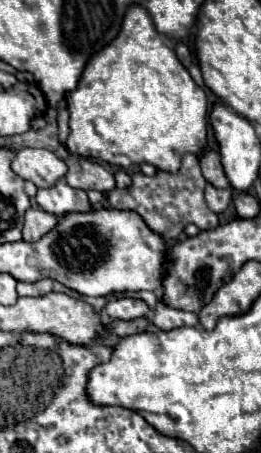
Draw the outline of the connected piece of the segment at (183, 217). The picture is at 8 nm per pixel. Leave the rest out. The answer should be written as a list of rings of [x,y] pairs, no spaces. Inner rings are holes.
[[[185,154],[183,166],[175,174],[165,172],[165,170],[157,170],[155,176],[147,176],[143,172],[133,174],[131,186],[127,186],[123,190],[115,188],[109,192],[109,204],[113,208],[139,212],[151,230],[159,232],[165,240],[175,240],[183,234],[187,224],[197,224],[201,230],[219,226],[217,214],[213,210],[209,210],[205,204],[205,198],[203,198],[205,184],[207,184],[207,180],[201,174],[199,158],[195,154]]]

